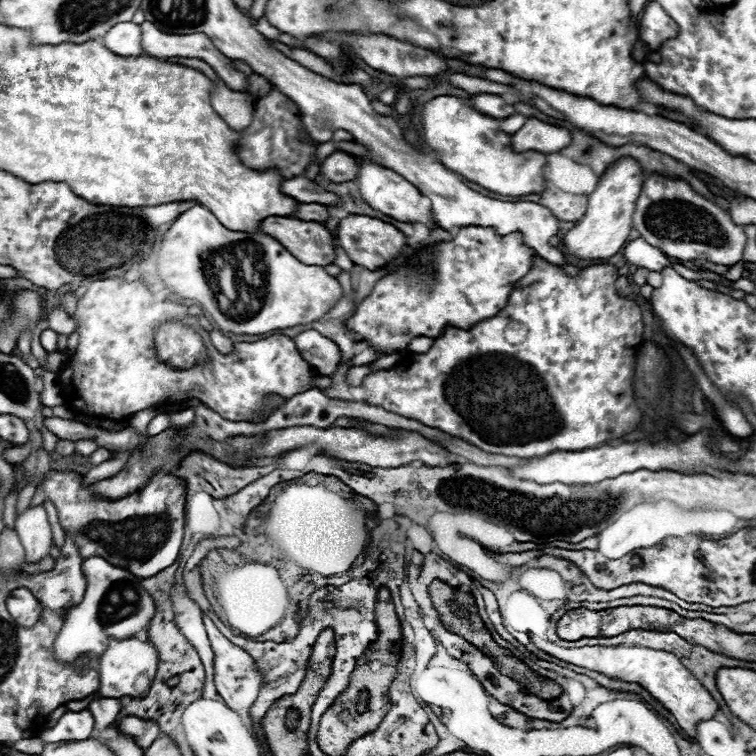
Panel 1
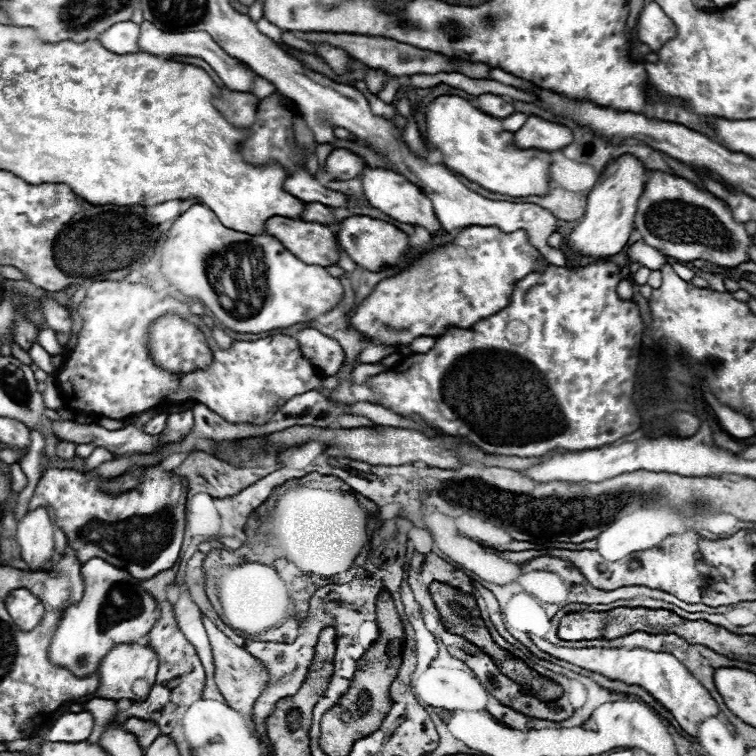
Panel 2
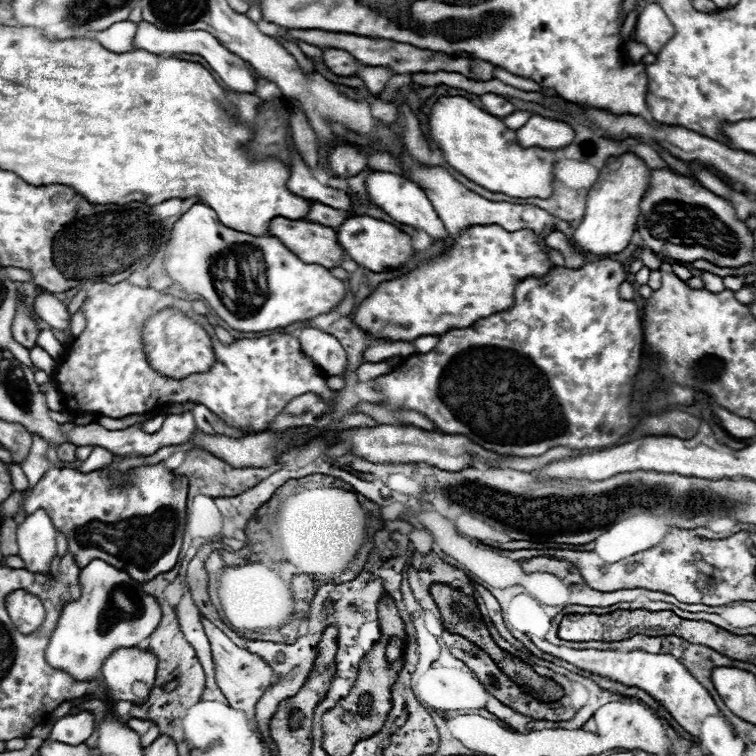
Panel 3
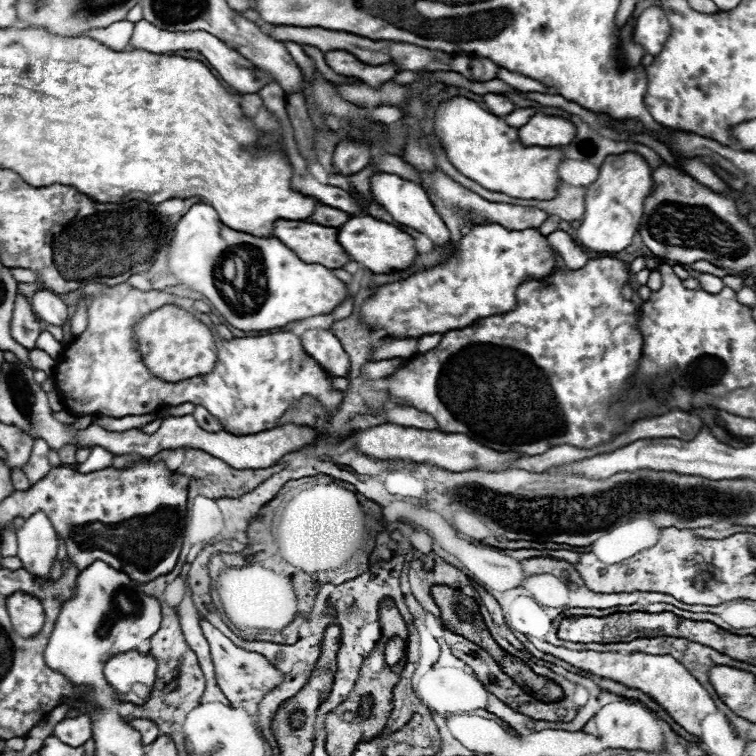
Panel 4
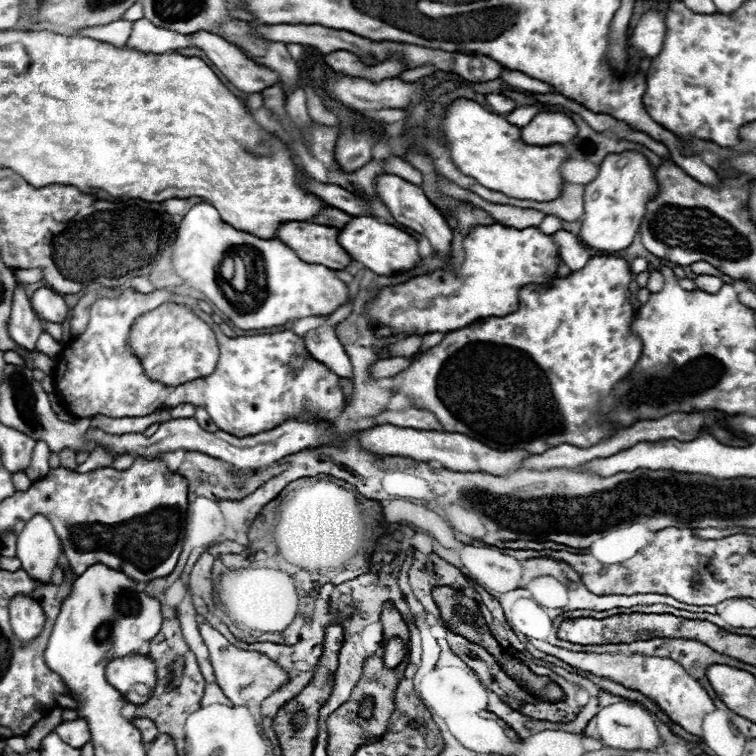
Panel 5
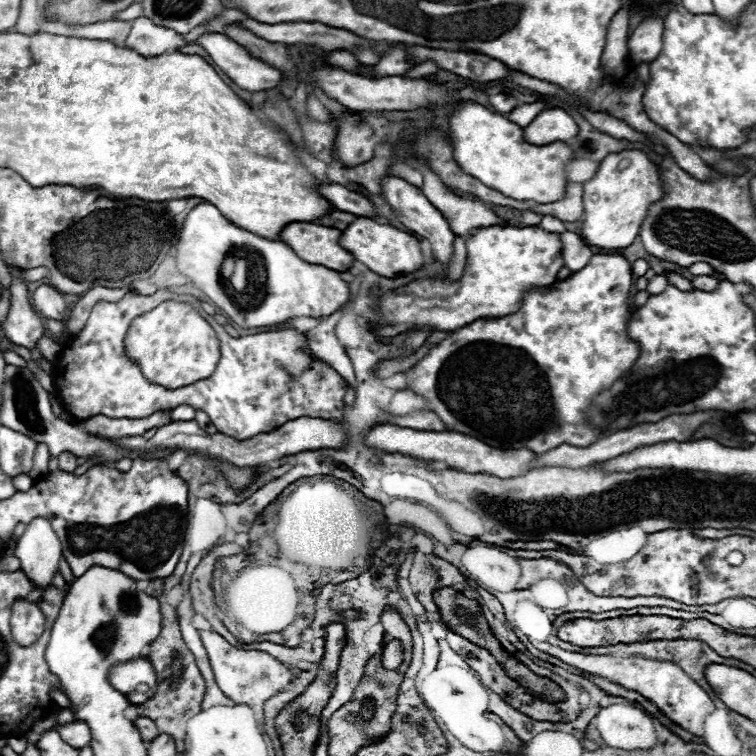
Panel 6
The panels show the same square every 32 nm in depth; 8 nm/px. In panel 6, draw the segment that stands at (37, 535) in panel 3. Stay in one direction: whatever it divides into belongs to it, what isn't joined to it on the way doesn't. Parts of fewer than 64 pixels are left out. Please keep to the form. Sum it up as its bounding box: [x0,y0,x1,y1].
[14,518,62,588]

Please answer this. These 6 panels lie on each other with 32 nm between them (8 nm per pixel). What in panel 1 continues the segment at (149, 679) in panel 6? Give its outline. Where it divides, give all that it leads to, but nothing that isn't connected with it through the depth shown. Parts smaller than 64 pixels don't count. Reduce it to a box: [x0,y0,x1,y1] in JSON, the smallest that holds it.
[98,638,158,698]

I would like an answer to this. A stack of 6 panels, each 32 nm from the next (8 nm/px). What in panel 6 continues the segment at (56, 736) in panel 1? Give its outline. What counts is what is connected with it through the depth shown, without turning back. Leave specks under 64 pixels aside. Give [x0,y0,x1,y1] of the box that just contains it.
[58,720,90,750]

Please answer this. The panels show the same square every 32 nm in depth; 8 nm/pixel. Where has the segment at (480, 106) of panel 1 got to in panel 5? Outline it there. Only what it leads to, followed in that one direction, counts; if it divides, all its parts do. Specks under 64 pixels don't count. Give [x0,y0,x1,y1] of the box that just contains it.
[486,94,516,114]

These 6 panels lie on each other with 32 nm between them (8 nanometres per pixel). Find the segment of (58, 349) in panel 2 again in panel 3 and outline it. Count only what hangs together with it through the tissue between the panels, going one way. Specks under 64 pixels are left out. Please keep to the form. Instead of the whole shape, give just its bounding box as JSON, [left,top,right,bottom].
[36,330,64,358]

